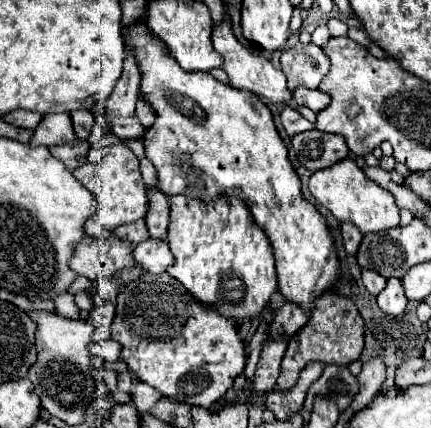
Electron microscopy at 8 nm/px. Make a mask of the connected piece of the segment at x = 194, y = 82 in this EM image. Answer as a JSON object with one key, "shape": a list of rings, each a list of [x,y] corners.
{"shape":[[[145,24],[131,28],[125,42],[135,50],[137,56],[141,70],[141,94],[157,112],[157,120],[145,132],[143,144],[145,156],[157,168],[161,192],[169,196],[187,194],[199,200],[211,200],[221,194],[245,198],[255,222],[267,232],[273,244],[279,294],[287,302],[293,302],[295,306],[309,312],[315,298],[335,290],[339,284],[341,264],[327,220],[321,216],[317,206],[307,202],[301,194],[301,180],[289,160],[287,146],[275,128],[271,110],[257,96],[253,96],[253,92],[241,92],[221,84],[209,72],[185,72],[177,62],[173,62],[173,58],[167,56],[165,44],[161,44],[161,40],[155,36],[149,36]]]}

